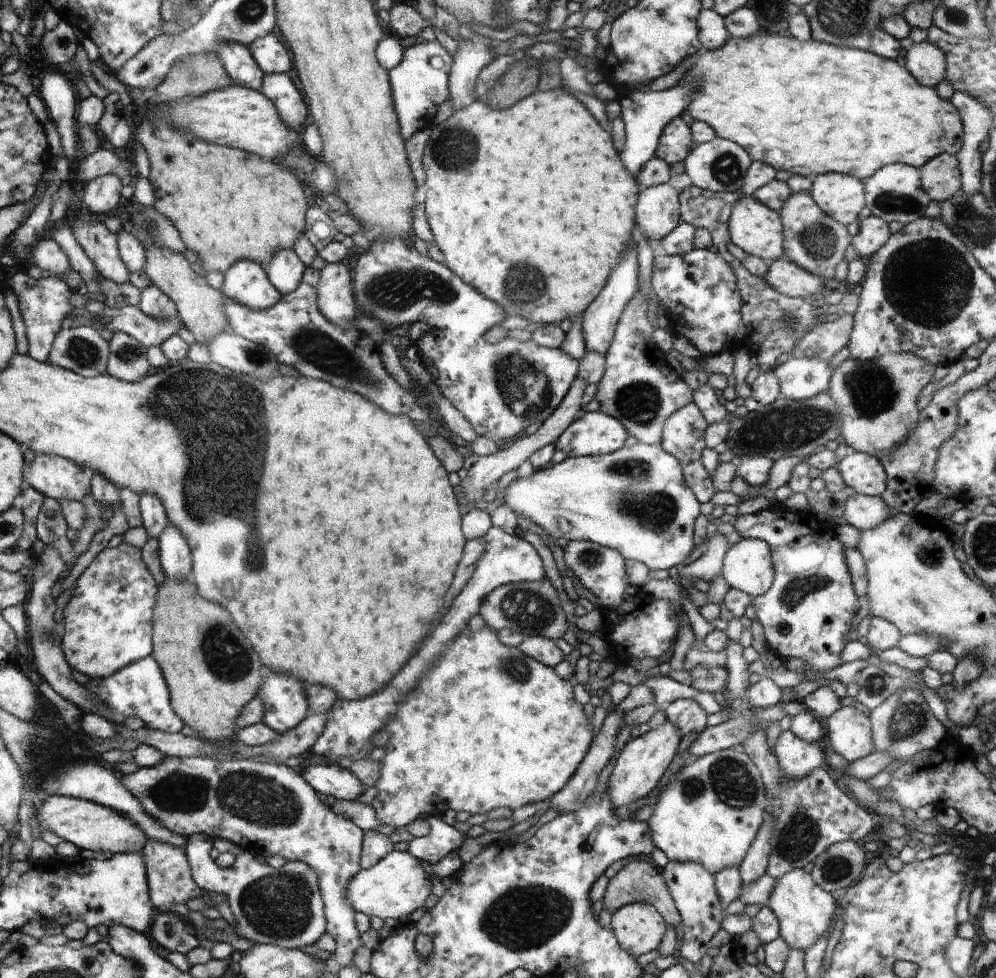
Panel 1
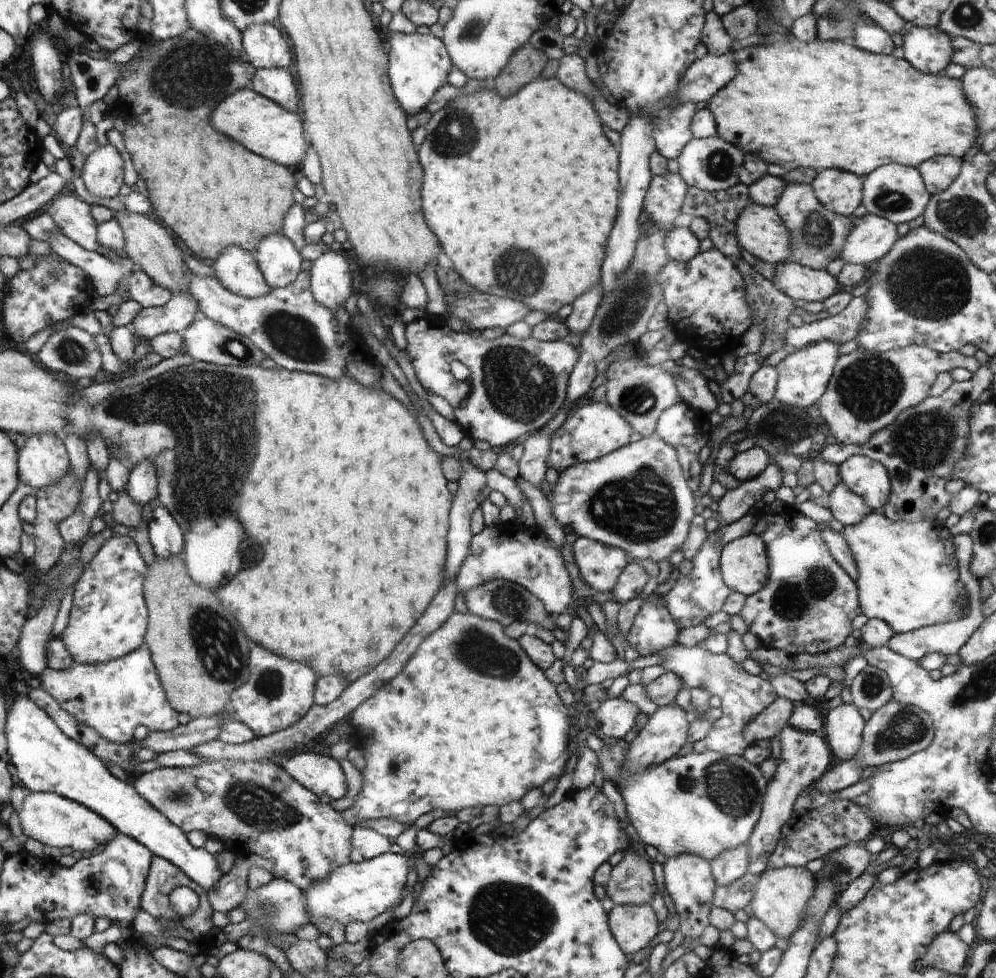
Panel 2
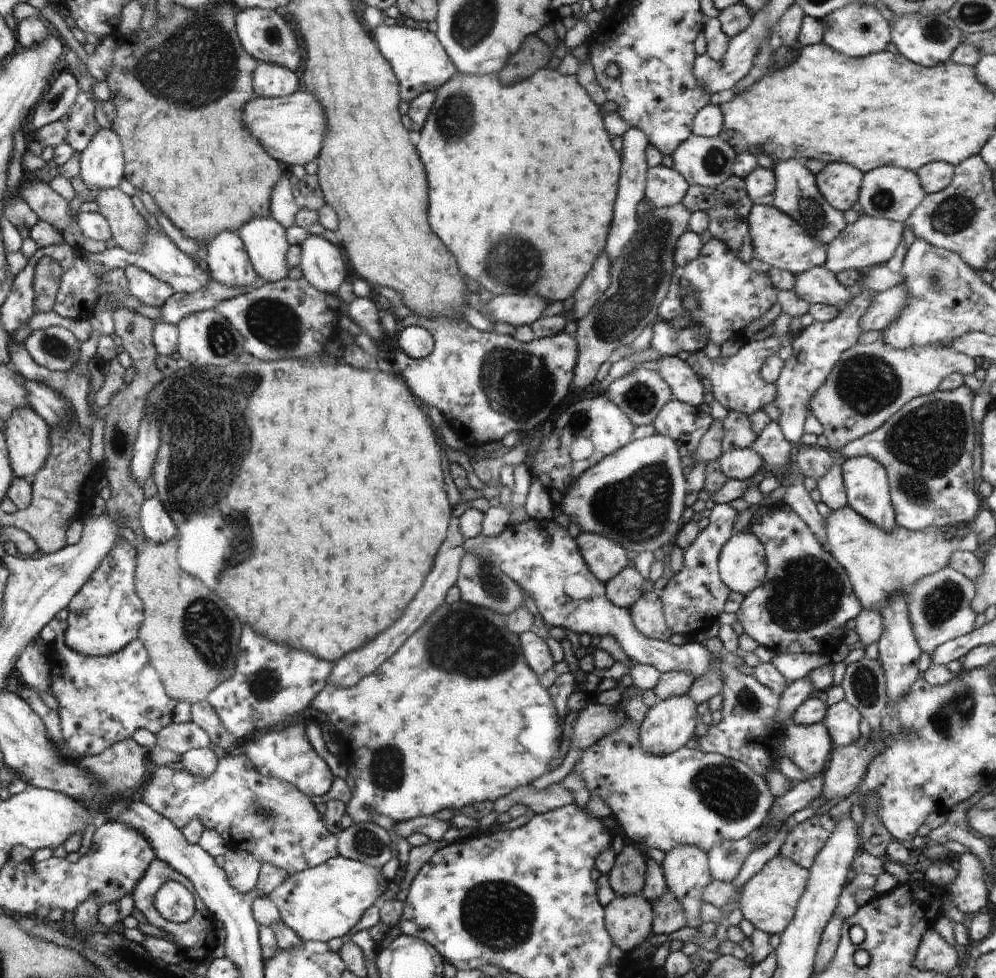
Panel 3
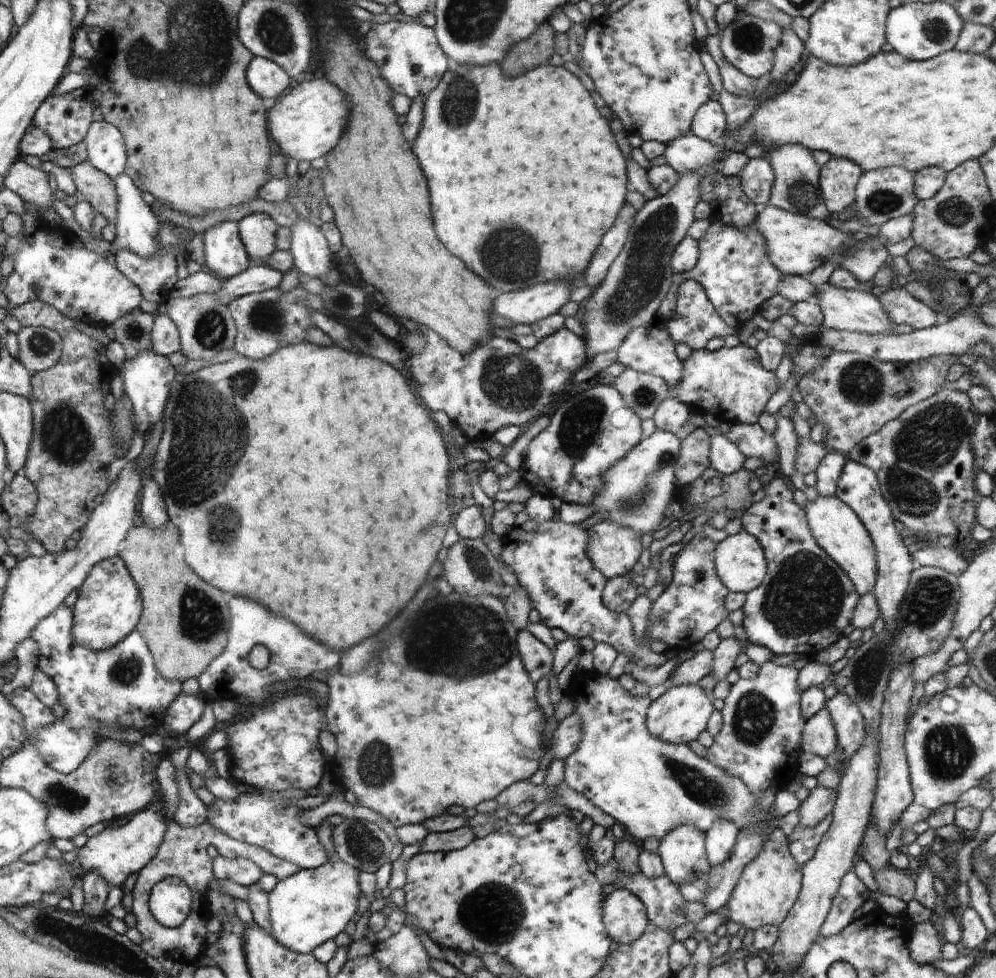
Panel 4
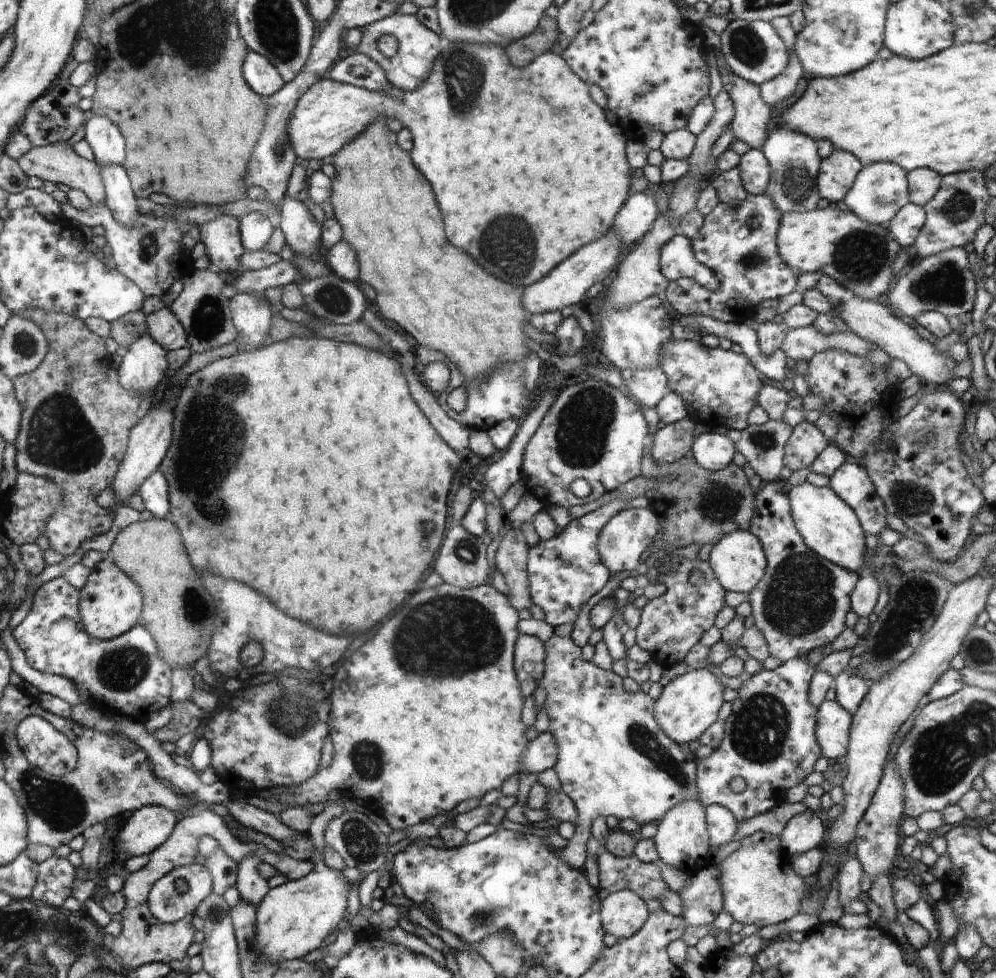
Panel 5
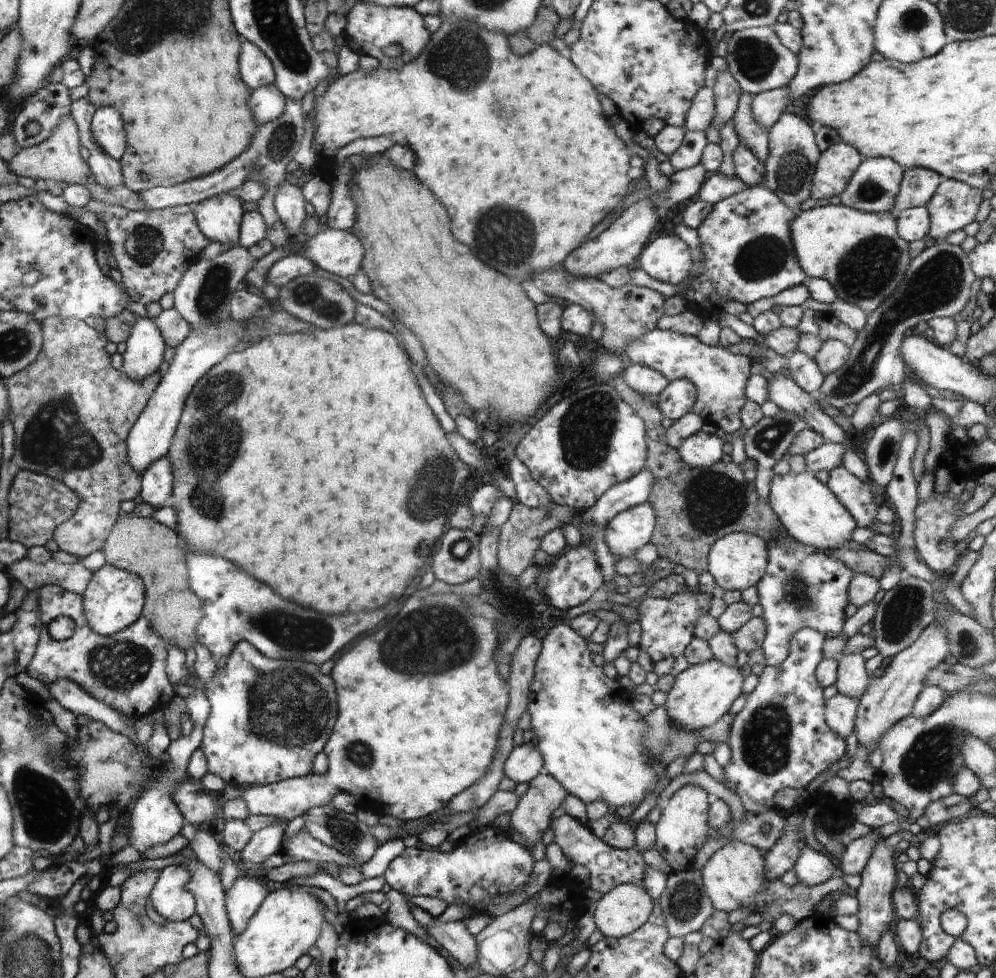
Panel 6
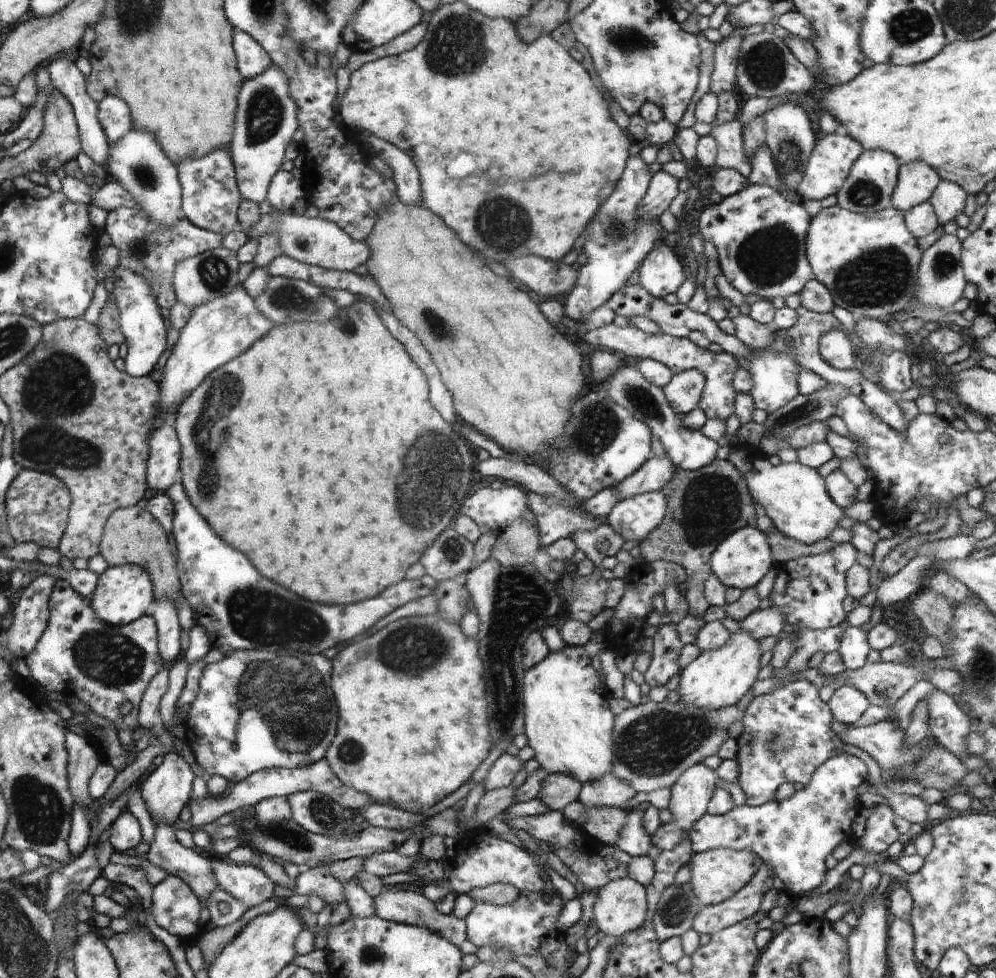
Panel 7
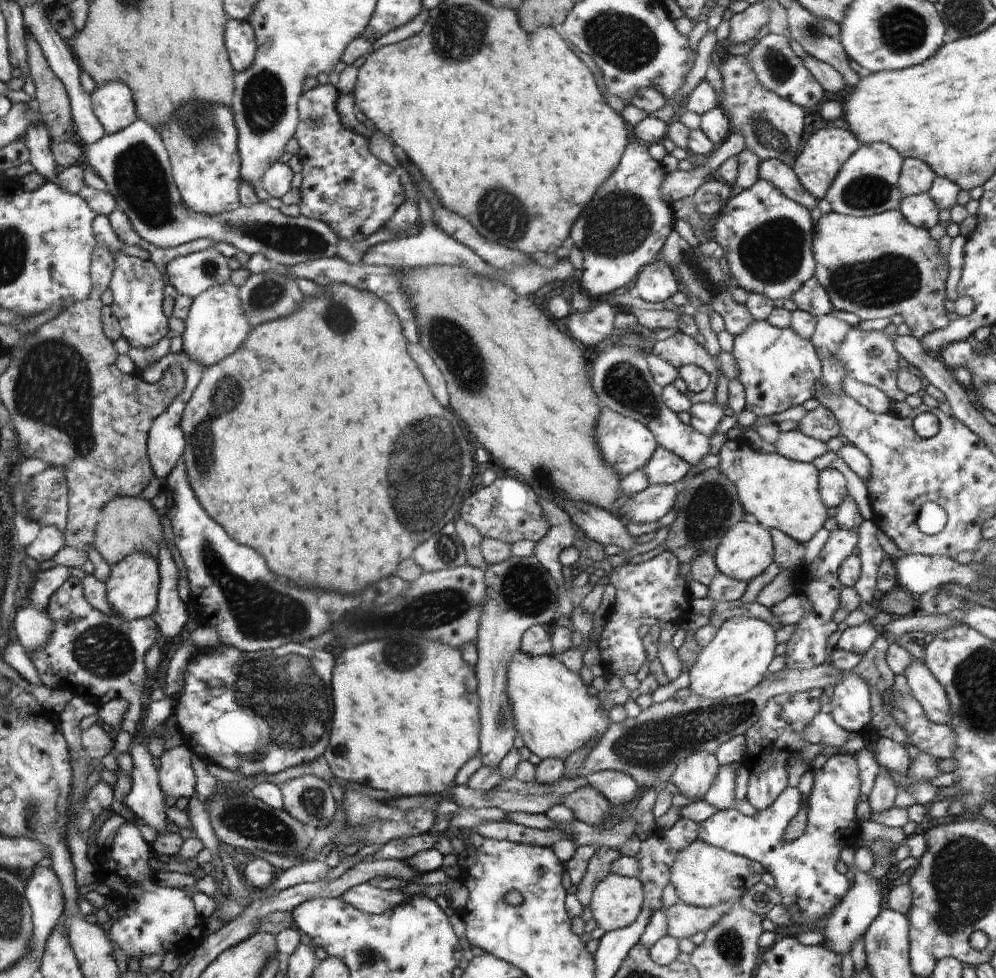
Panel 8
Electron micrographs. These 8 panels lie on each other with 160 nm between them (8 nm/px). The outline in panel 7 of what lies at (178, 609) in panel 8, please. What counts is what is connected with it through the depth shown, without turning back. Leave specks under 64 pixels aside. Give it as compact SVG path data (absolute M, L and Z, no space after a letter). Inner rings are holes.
M164 598L154 602L148 613L157 621L163 663L170 667L184 653L180 646L182 630L177 607L172 604L172 600Z

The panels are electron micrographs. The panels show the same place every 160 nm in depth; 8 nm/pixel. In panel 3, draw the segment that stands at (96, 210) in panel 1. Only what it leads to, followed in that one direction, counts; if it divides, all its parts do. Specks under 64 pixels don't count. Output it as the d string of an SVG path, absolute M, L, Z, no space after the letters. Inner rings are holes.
M99 128L79 156L80 178L92 191L116 188L124 178L123 146L111 129Z

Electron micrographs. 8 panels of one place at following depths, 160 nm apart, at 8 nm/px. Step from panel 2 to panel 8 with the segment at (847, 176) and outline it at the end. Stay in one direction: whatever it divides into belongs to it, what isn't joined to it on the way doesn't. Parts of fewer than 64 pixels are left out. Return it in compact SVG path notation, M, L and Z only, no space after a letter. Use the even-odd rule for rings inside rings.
M821 128L805 142L802 152L791 166L802 186L819 201L824 199L842 164L860 148L861 142L849 131L841 128Z

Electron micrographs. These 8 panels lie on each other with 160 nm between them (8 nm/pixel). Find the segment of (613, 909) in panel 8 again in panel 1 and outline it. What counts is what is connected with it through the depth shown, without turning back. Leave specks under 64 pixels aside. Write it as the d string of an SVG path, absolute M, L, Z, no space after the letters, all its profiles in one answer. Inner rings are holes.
M643 902L617 910L611 925L621 947L634 958L656 951L668 926L653 904Z

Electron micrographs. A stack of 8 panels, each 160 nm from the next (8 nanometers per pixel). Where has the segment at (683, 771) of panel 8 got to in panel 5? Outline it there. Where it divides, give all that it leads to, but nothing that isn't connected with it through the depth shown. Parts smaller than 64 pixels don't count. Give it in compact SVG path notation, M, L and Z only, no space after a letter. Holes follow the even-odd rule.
M682 801L674 805L657 825L658 831L653 841L660 861L688 875L711 864L707 818L702 802Z

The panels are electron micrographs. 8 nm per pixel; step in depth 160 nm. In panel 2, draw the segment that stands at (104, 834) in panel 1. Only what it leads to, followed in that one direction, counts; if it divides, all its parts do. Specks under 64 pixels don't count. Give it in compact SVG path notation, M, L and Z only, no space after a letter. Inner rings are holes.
M26 792L18 816L23 838L32 837L43 845L56 848L66 846L89 854L100 844L109 843L118 834L118 830L105 817L95 813L93 809L87 809L86 805L78 804L77 801L67 799L58 793Z

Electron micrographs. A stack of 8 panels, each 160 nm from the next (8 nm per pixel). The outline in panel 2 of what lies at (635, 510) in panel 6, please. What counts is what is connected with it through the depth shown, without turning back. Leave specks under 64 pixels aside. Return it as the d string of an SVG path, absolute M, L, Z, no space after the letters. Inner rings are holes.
M578 537L572 544L572 556L581 578L598 592L614 592L617 580L631 561L622 549L586 537Z

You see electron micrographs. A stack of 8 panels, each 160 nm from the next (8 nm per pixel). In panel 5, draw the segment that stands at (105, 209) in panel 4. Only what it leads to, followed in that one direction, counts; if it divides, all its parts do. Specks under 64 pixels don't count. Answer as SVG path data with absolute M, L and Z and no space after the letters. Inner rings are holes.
M68 142L45 147L32 147L17 161L27 177L36 176L36 178L41 178L43 181L49 180L54 184L66 184L71 189L81 190L93 204L105 202L105 184L103 183L101 168L95 160L90 161L77 155Z

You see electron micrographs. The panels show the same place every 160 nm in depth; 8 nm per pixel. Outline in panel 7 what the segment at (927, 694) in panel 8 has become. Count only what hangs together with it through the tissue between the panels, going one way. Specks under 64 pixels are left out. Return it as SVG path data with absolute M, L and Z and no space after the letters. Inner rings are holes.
M934 688L926 700L930 735L948 752L964 760L969 755L966 738L972 732L968 715L958 708L952 696L942 690Z

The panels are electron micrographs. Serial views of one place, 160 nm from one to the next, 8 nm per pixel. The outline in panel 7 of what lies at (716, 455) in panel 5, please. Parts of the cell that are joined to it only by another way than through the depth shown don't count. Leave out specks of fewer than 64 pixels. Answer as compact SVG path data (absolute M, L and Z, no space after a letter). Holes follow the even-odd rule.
M628 360L628 364L618 368L618 372L602 384L602 388L616 404L628 410L635 420L640 420L650 428L652 436L658 438L658 442L662 444L674 466L686 471L696 471L708 466L717 458L717 443L706 438L701 431L687 428L667 402L663 389L650 384L638 372L635 362Z

